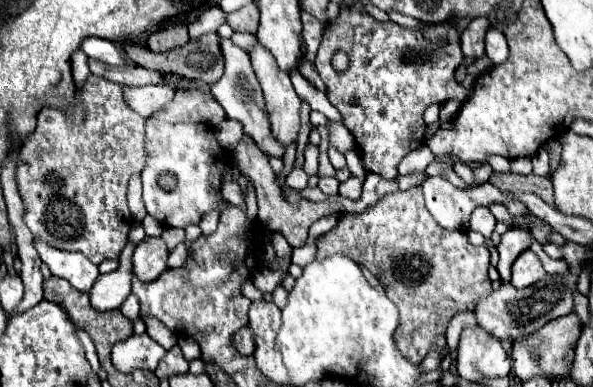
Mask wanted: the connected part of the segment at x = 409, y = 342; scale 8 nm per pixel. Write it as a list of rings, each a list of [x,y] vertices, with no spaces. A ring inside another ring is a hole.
[[[414,186],[406,192],[398,190],[394,194],[380,198],[362,214],[342,218],[334,230],[316,238],[316,260],[328,258],[330,254],[346,254],[358,266],[368,268],[384,286],[386,296],[400,310],[400,332],[396,332],[394,342],[398,350],[402,350],[406,358],[410,358],[410,362],[422,362],[422,358],[430,350],[436,350],[438,354],[446,356],[448,346],[444,334],[452,316],[458,312],[474,310],[476,302],[480,302],[486,294],[492,292],[488,278],[490,252],[484,246],[472,246],[464,232],[452,232],[438,226],[438,222],[434,222],[432,214],[424,206],[422,186]]]

